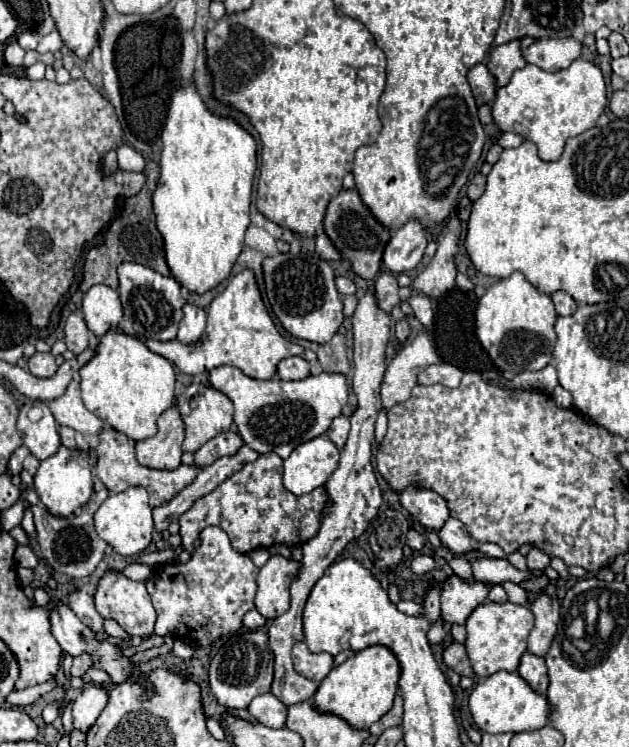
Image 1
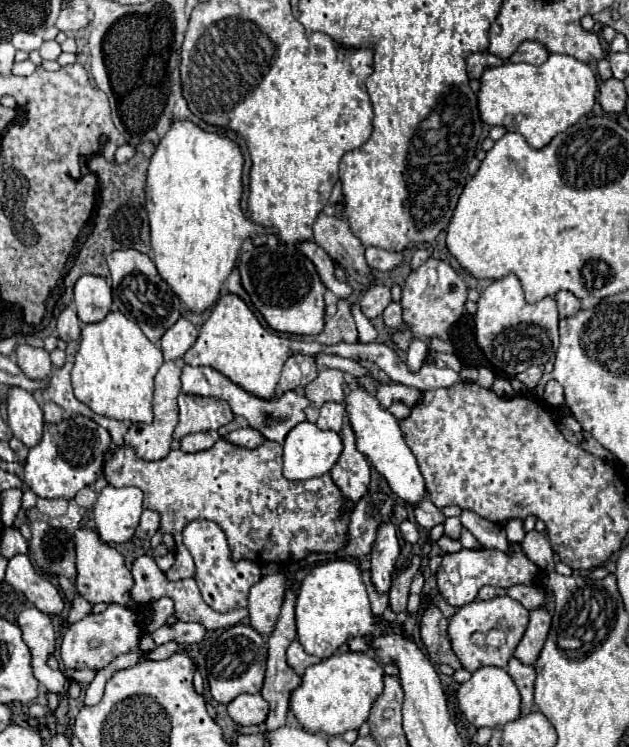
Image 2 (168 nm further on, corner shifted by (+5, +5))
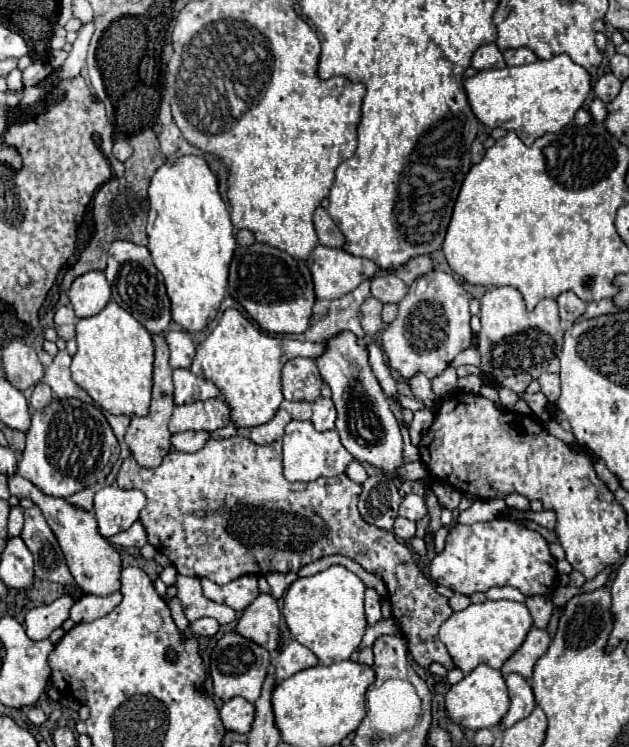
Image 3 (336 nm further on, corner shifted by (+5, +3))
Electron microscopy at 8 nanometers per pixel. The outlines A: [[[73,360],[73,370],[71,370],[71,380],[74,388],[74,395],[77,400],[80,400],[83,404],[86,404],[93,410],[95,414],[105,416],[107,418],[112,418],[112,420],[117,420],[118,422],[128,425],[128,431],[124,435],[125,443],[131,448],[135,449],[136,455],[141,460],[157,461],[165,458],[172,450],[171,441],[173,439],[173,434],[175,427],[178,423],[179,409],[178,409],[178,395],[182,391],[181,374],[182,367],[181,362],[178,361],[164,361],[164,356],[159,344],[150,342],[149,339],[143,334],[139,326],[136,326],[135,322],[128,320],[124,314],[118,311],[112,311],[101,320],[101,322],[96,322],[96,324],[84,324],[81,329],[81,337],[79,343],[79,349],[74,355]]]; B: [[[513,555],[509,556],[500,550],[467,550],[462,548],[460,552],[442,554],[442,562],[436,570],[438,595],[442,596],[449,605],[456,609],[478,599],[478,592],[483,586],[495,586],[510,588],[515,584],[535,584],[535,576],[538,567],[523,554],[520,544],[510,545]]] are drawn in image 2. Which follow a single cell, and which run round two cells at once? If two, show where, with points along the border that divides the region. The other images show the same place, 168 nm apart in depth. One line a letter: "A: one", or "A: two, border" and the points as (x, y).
A: two, border (164, 361), (154, 377), (151, 398), (152, 421), (150, 423), (135, 422), (128, 426)
B: one

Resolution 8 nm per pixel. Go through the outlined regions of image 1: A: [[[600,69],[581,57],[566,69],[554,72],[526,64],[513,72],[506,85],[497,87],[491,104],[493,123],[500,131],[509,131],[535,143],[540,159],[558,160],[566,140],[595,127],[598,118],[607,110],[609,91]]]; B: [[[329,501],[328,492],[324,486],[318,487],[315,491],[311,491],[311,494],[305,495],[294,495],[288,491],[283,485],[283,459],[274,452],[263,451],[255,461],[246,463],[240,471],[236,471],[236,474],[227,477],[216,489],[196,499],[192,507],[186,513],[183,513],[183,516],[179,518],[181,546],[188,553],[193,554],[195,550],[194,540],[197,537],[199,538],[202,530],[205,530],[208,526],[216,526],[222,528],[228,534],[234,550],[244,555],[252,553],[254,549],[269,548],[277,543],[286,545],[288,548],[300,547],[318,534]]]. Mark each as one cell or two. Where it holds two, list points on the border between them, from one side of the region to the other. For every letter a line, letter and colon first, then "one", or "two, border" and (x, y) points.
A: one
B: one

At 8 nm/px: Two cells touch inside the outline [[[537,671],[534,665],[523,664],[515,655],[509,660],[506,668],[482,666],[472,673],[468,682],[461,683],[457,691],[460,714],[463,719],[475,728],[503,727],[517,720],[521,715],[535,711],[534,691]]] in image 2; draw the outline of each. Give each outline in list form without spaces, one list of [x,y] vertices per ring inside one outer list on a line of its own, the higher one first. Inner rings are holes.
[[[514,655],[509,660],[506,669],[521,694],[522,715],[527,715],[535,711],[534,691],[537,671],[535,671],[534,665],[523,664],[523,662]]]
[[[482,666],[472,673],[468,682],[461,683],[456,698],[462,718],[477,729],[503,727],[504,724],[509,724],[522,715],[521,694],[506,668]]]

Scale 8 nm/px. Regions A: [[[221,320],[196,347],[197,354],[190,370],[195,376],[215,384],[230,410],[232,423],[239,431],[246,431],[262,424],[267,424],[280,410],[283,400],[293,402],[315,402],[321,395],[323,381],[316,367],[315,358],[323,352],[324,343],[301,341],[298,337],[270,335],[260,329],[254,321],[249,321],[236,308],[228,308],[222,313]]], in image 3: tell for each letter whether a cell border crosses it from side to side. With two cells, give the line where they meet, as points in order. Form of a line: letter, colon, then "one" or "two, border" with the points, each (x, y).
A: two, border (313, 359), (307, 356), (291, 357), (282, 366), (281, 392), (284, 398)

